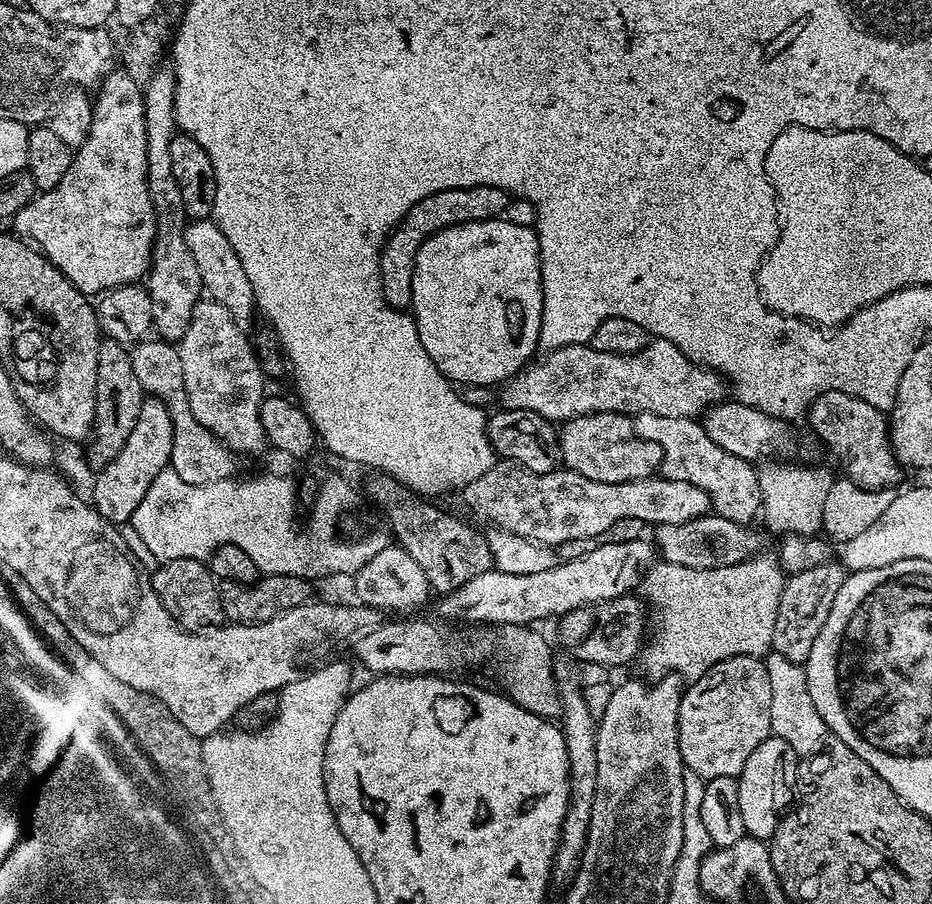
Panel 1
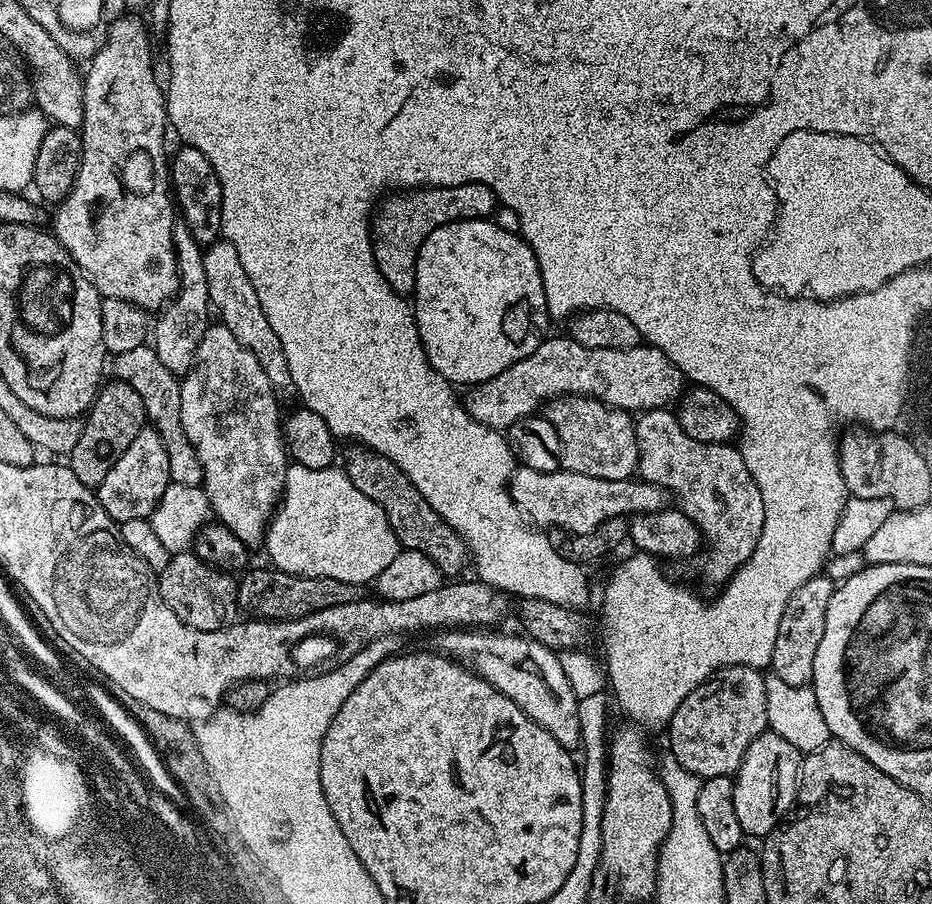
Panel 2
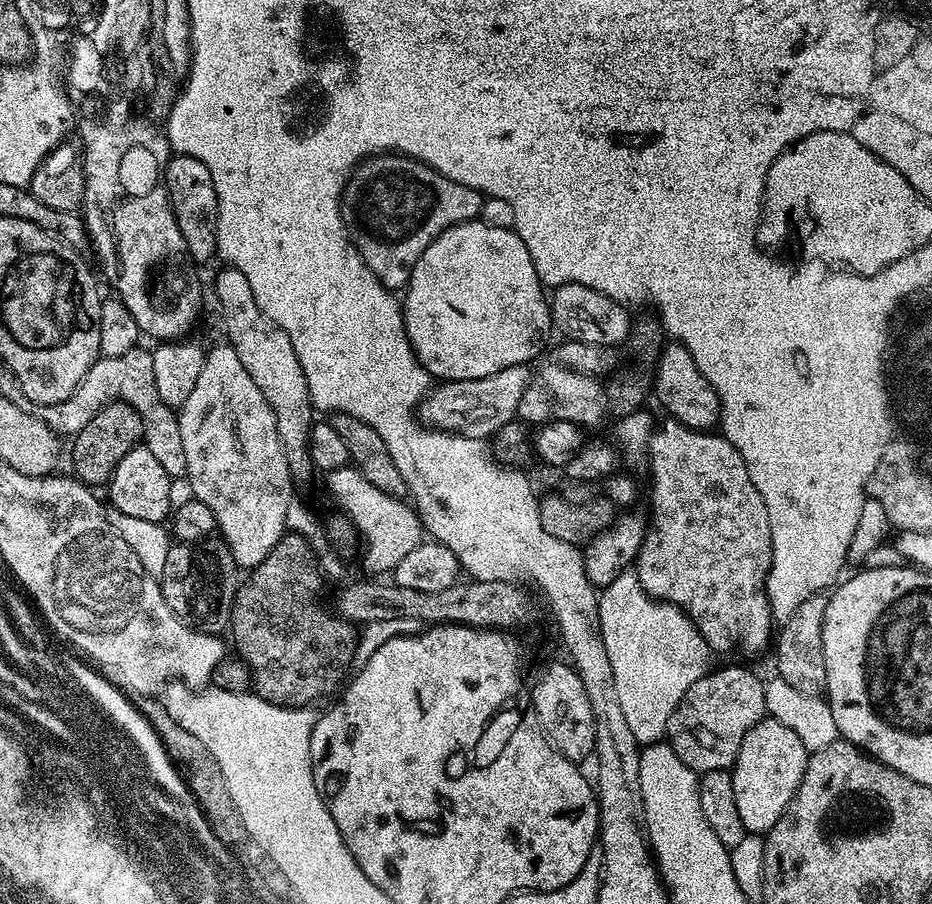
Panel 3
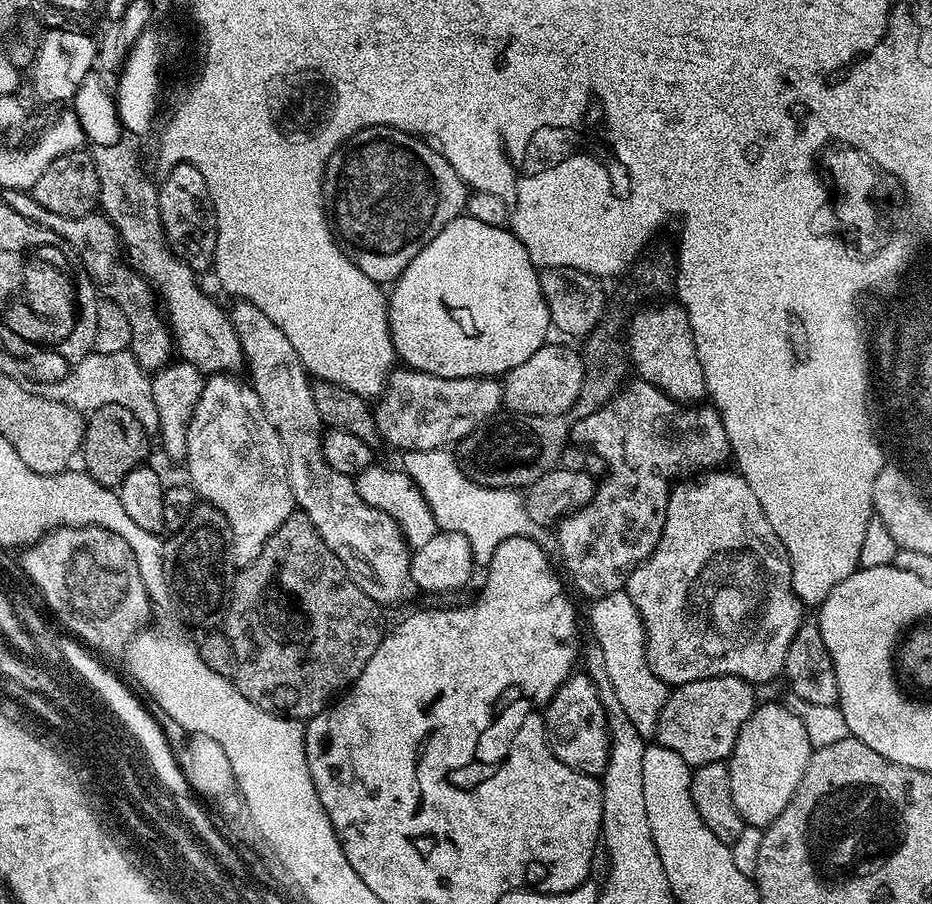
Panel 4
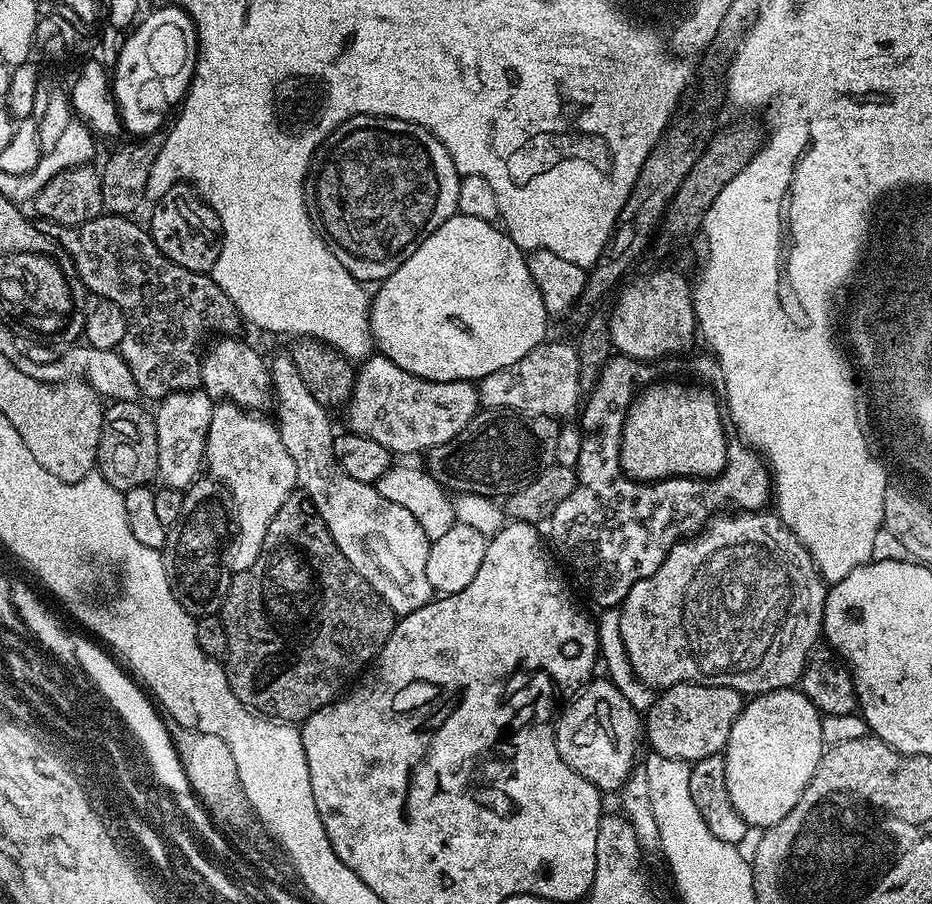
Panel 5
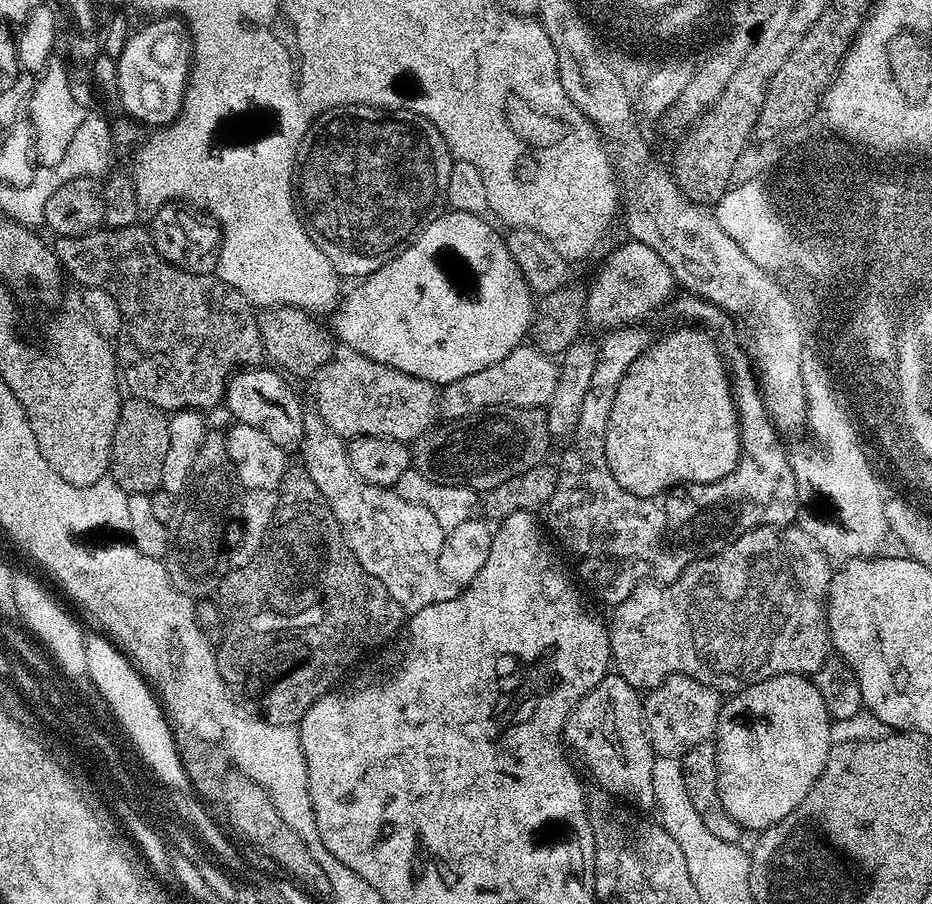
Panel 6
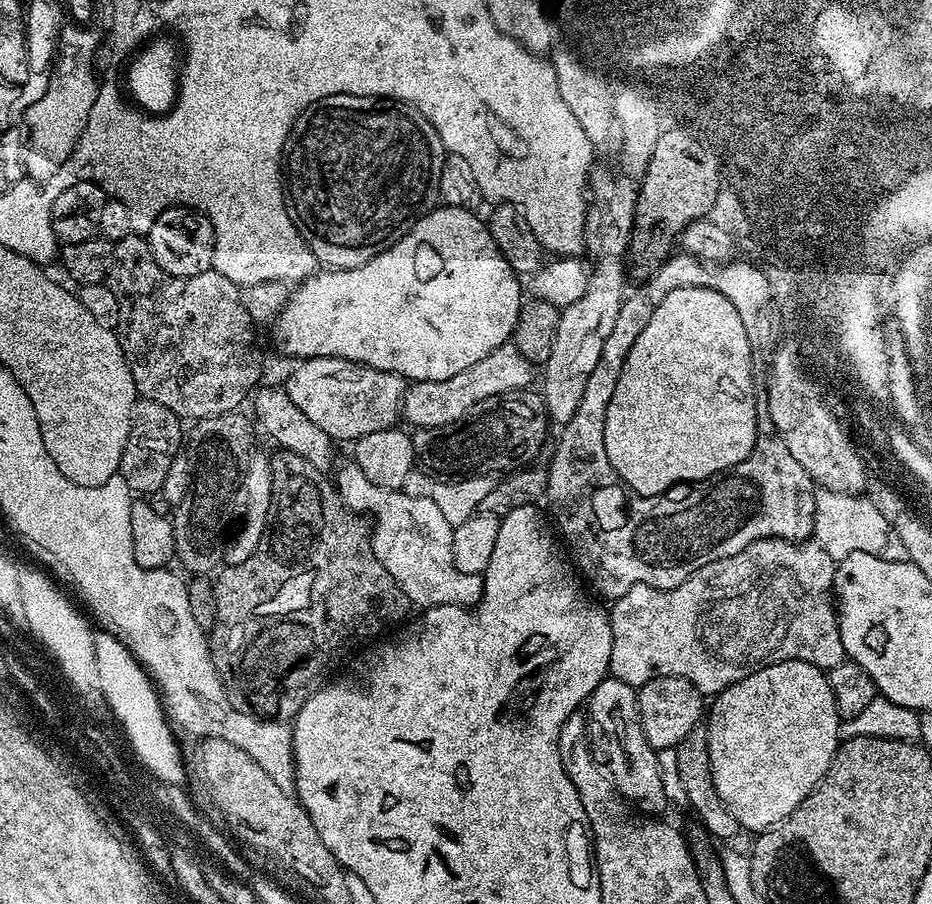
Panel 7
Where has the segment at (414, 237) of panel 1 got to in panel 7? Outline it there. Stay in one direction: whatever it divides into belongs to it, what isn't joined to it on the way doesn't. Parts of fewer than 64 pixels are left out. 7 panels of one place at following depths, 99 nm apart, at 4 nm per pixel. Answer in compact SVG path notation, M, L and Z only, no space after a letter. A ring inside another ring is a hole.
M350 94L322 98L314 102L296 119L284 144L282 179L286 189L288 213L294 226L300 231L300 237L304 239L306 246L321 265L328 268L357 268L370 262L370 258L382 254L390 246L394 246L394 242L401 240L422 217L441 203L439 179L442 178L445 157L446 149L442 138L438 138L438 130L434 130L434 126L430 126L428 119L406 102L383 96L351 96Z

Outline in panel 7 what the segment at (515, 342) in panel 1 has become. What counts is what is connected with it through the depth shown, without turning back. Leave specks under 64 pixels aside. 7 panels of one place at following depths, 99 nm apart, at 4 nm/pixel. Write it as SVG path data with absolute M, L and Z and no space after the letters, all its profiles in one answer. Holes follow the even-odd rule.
M437 206L422 217L401 240L394 242L394 246L390 246L382 254L370 258L370 262L357 268L317 270L304 280L299 281L288 297L288 304L280 311L270 328L272 340L276 343L277 350L285 352L288 356L296 356L297 361L309 360L315 356L333 356L343 360L353 360L371 368L393 372L403 376L408 382L454 378L454 374L462 374L462 370L474 366L474 362L482 362L482 358L486 358L486 354L498 350L498 346L509 343L513 339L522 295L520 296L521 277L510 266L510 262L506 262L502 250L498 250L487 223L483 219L479 220L475 215L477 213L472 210Z

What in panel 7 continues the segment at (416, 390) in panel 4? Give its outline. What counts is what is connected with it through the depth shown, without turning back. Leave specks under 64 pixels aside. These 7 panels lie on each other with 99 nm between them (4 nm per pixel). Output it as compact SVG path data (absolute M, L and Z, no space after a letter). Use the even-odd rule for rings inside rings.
M315 356L309 360L301 360L295 366L297 368L289 374L288 381L283 381L284 393L290 398L290 402L294 402L294 406L298 406L298 410L302 410L302 414L306 414L306 418L310 418L310 422L314 422L314 426L326 430L332 441L354 442L366 434L374 434L374 430L393 427L401 419L406 391L403 376L333 356Z

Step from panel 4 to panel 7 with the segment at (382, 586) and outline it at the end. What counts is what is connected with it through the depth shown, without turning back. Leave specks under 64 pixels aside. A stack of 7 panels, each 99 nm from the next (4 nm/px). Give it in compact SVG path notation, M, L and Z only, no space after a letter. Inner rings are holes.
M347 462L340 469L335 469L334 483L336 491L340 494L340 501L349 512L363 514L365 517L372 516L370 519L370 535L372 538L372 549L382 562L382 566L394 578L394 582L406 594L406 598L413 605L421 604L421 609L429 608L467 608L471 609L480 601L480 595L484 593L483 575L462 574L458 566L454 566L454 554L452 553L452 530L453 524L446 522L442 510L430 502L430 498L414 498L402 490L390 488L379 488L370 482L358 470L355 462Z

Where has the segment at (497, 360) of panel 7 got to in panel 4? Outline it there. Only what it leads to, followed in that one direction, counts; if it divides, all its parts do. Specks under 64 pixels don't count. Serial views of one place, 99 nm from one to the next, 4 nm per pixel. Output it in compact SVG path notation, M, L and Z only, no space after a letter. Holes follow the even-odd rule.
M545 342L526 362L514 366L502 377L503 407L509 413L521 416L562 416L571 410L579 398L584 378L580 352L564 344Z

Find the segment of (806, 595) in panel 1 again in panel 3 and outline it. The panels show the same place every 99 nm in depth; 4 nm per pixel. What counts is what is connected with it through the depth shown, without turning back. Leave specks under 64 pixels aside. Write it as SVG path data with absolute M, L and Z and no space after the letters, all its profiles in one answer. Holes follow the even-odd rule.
M821 594L806 598L806 602L802 602L802 606L798 606L798 610L794 610L794 614L790 614L790 618L779 625L778 635L774 640L774 648L776 644L775 675L779 679L785 680L789 686L794 686L794 690L798 690L807 696L819 696L828 687L826 682L826 658L822 650L822 626L826 618L827 605L827 595Z

